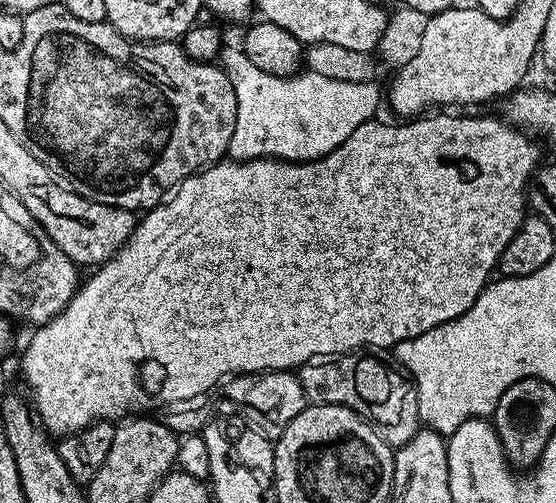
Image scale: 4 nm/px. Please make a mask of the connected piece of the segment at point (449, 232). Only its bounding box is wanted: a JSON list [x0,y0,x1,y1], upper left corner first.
[22,114,539,437]

